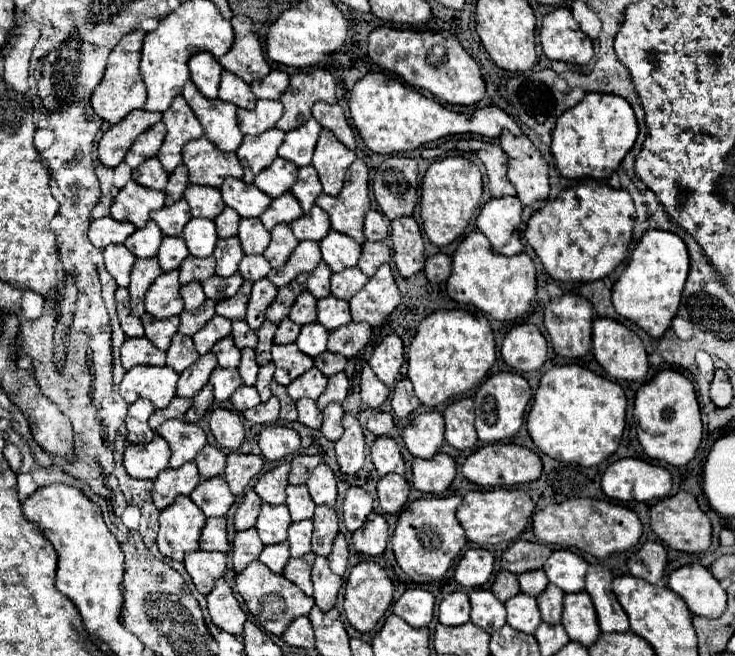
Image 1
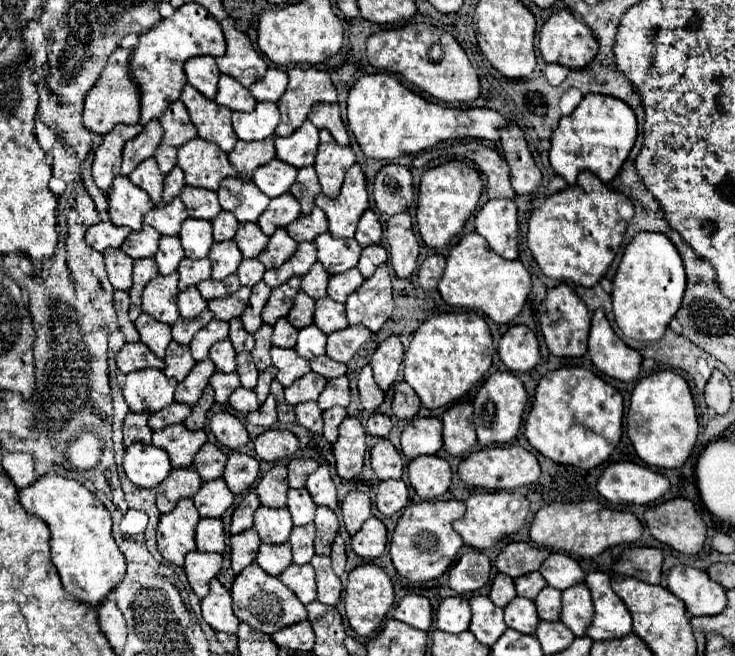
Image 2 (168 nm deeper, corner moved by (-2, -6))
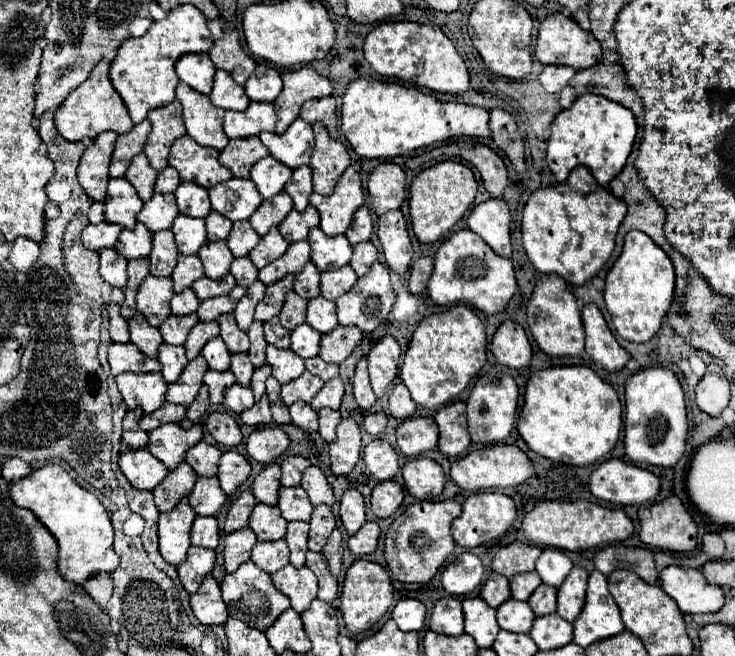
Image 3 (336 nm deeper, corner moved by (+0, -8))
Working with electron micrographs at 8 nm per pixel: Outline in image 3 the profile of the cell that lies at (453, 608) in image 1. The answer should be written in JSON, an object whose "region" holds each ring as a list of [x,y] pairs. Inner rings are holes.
{"region":[[[456,597],[438,599],[430,617],[430,629],[442,635],[462,635],[464,633],[464,613],[462,603]]]}

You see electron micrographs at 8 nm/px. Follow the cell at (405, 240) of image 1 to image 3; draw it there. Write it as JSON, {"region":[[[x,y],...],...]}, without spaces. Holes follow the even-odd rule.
{"region":[[[390,211],[378,219],[378,239],[386,257],[386,265],[394,273],[404,275],[410,267],[414,251],[402,211]]]}

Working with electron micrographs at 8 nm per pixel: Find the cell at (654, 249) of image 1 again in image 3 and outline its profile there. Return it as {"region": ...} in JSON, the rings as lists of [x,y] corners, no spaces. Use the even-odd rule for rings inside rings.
{"region":[[[630,231],[624,239],[622,255],[606,275],[604,287],[606,309],[622,339],[634,343],[652,339],[674,301],[674,281],[676,273],[666,253],[650,237],[646,237],[646,233]]]}

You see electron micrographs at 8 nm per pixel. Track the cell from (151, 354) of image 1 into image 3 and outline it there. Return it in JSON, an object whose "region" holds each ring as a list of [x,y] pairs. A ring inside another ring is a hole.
{"region":[[[112,343],[108,349],[108,361],[112,375],[120,373],[150,373],[150,371],[160,371],[162,365],[158,359],[146,357],[134,343]]]}

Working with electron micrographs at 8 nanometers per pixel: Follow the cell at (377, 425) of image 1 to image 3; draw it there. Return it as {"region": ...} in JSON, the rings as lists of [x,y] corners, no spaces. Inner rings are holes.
{"region":[[[372,413],[372,415],[366,415],[364,419],[364,429],[366,433],[370,433],[372,437],[378,437],[384,429],[386,429],[386,423],[388,423],[388,417],[384,413]]]}

